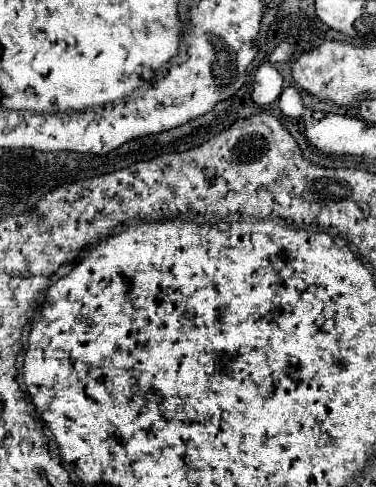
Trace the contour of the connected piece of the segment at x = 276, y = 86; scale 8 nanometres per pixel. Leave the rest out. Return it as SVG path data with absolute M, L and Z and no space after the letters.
M263 63L255 73L251 95L253 101L257 105L267 105L275 101L281 95L281 91L283 91L283 77L275 67L271 67L271 63Z

